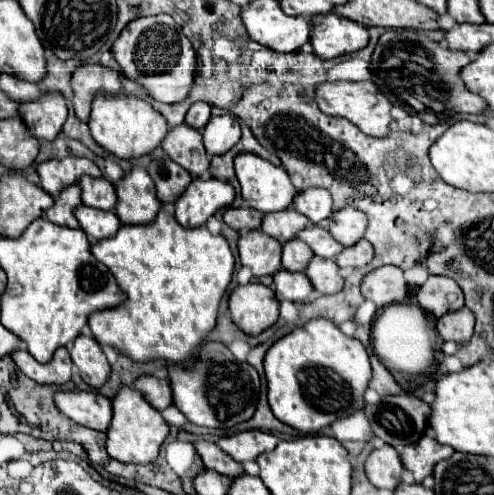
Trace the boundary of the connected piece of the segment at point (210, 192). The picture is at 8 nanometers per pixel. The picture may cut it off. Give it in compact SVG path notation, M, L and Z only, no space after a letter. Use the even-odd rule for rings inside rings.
M216 177L210 179L192 179L192 185L186 187L182 199L174 203L176 221L182 227L200 227L212 217L218 209L230 207L234 201L234 187Z

